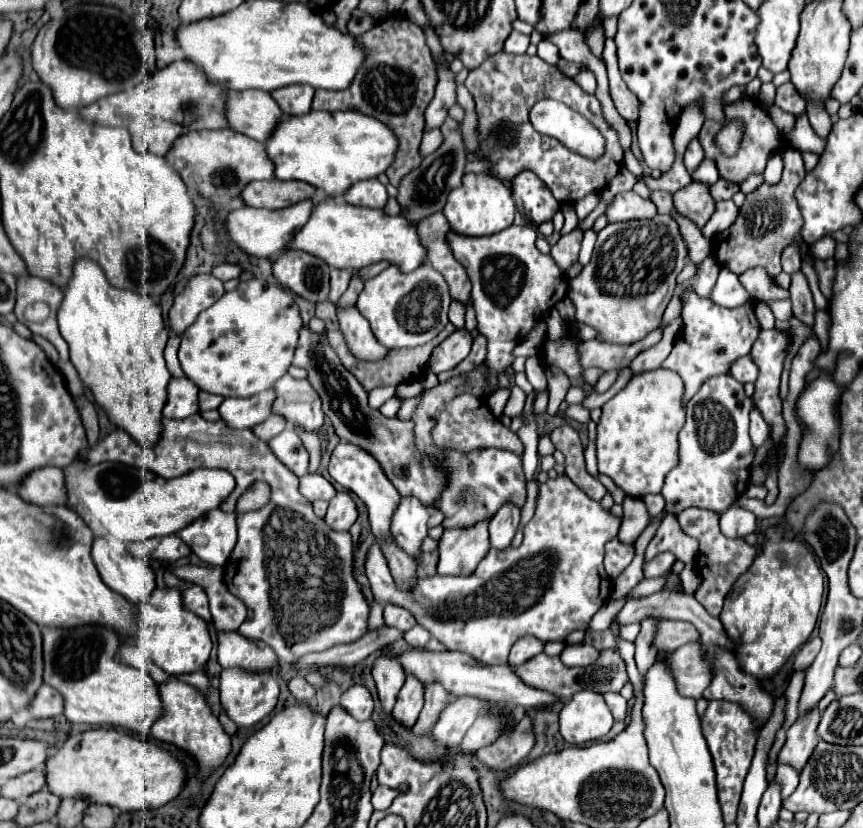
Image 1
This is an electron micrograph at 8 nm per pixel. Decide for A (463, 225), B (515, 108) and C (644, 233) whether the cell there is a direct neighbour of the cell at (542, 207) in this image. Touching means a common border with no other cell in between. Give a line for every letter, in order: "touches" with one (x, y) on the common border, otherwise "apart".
A: touches (513, 199)
B: touches (541, 181)
C: apart

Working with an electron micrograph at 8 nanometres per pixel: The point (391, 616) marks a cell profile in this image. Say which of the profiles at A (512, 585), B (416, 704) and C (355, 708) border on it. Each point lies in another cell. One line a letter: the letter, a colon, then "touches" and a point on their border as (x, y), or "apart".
A: touches (403, 606)
B: apart
C: apart

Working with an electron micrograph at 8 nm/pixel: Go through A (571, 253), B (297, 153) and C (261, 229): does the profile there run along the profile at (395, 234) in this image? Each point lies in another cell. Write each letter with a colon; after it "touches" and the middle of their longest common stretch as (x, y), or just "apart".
A: apart
B: touches (333, 196)
C: touches (300, 227)

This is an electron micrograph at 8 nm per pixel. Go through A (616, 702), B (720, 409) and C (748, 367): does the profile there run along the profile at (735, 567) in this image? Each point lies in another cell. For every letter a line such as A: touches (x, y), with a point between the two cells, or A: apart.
A: apart
B: touches (700, 507)
C: apart

